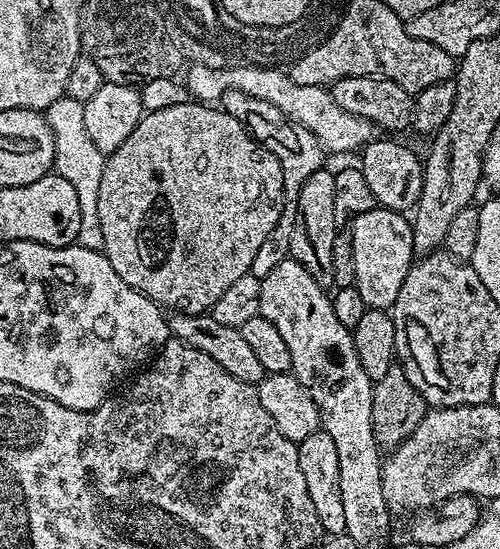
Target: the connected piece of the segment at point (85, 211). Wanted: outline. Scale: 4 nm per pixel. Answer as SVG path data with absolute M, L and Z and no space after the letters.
M63 95L59 100L46 109L48 125L54 136L54 172L55 175L66 178L70 186L74 186L74 194L78 194L78 210L82 214L82 222L78 230L79 247L95 252L103 249L102 226L98 226L98 182L102 182L105 153L90 142L86 135L86 125L82 123L84 106L68 95Z

